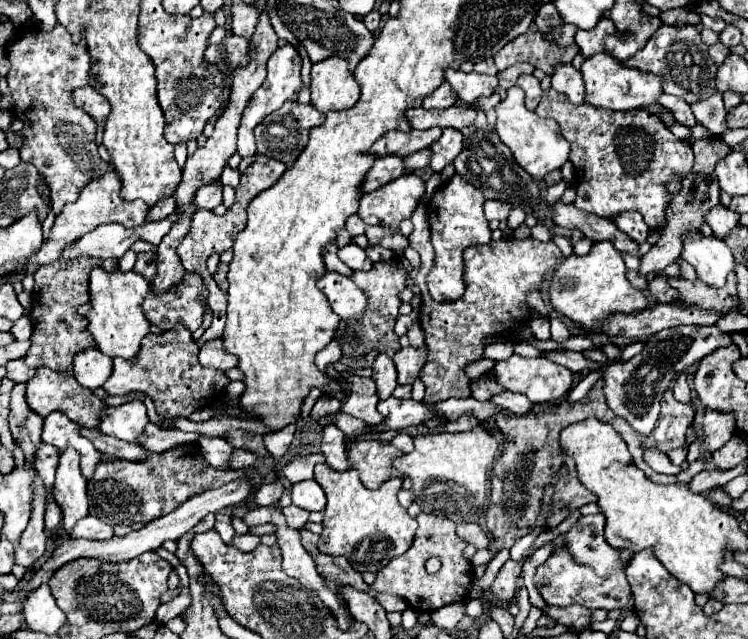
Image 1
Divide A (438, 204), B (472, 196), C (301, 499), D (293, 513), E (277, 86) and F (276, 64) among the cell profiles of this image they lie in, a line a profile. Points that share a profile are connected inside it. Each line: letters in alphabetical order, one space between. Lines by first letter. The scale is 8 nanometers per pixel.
A B
C
D
E F

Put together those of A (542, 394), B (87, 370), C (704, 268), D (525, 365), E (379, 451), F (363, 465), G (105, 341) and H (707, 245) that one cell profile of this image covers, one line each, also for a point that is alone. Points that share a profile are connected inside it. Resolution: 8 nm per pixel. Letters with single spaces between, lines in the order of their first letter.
A D
B
C H
E F
G

